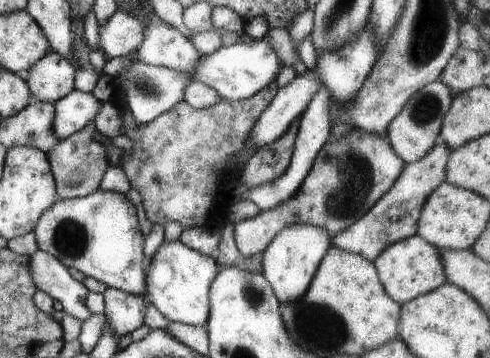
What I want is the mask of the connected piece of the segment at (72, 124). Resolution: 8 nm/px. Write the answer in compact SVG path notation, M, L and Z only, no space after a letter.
M75 89L65 98L54 102L54 106L53 134L60 141L93 122L103 102L93 92Z

